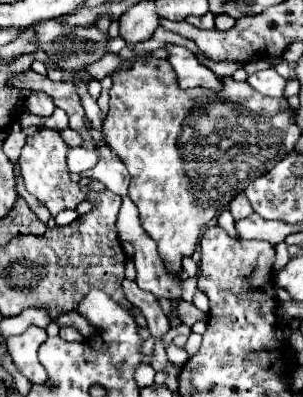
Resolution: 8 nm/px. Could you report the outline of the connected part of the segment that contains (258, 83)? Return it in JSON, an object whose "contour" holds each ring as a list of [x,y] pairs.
{"contour":[[[266,69],[266,71],[258,71],[254,75],[248,77],[248,83],[262,95],[268,97],[282,97],[284,95],[284,87],[286,87],[286,79],[280,77],[276,73],[276,69]]]}

